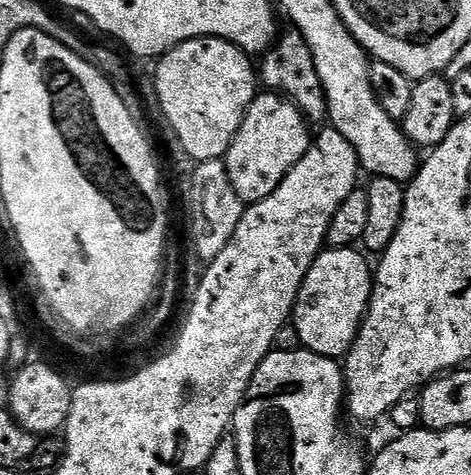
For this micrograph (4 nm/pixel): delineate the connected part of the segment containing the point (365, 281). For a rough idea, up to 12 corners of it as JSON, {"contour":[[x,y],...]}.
{"contour":[[356,247],[315,258],[291,317],[302,349],[349,355],[375,272]]}

